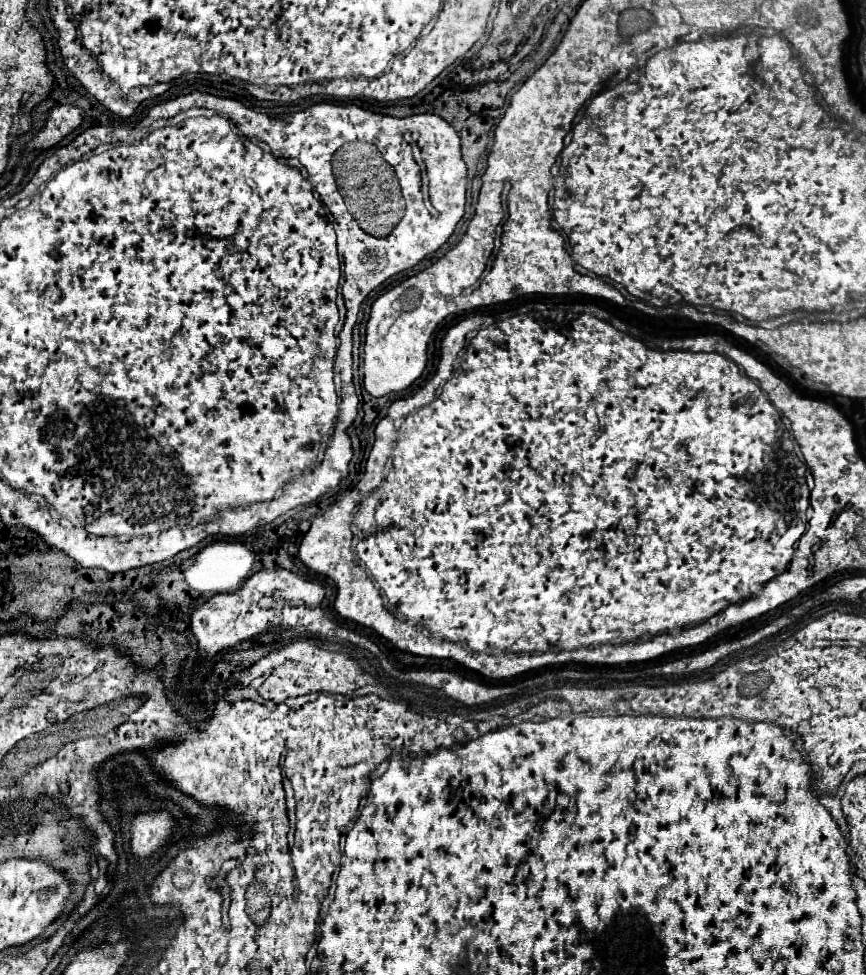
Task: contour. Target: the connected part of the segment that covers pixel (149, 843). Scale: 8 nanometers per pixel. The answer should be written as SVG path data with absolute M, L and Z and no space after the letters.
M166 812L140 814L132 822L132 854L136 858L148 858L170 838L174 820Z

